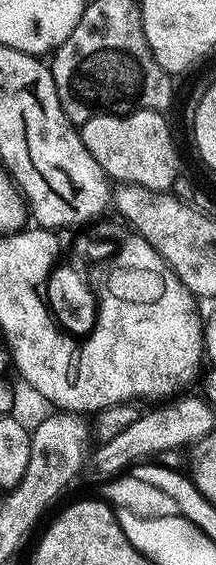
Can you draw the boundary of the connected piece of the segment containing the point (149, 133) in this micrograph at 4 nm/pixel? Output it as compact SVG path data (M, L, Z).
M139 110L133 114L99 114L79 127L80 139L109 179L147 190L168 192L182 168L176 155L172 130L164 118L167 117L155 110Z

